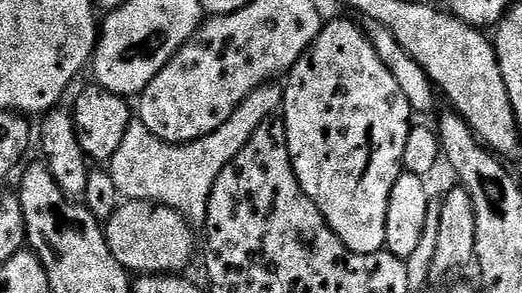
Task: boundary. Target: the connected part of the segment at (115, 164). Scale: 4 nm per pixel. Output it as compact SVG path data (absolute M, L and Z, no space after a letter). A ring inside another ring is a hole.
M265 84L259 86L214 132L202 136L193 142L169 144L154 137L139 120L133 121L127 134L124 135L124 146L128 149L118 149L110 160L110 173L119 193L128 200L143 200L159 202L161 206L174 208L180 214L207 215L210 192L214 188L214 180L246 148L250 136L258 132L258 124L262 120L281 113L284 104L284 86L280 84ZM278 85L278 86L276 86ZM125 153L125 154L124 154Z

